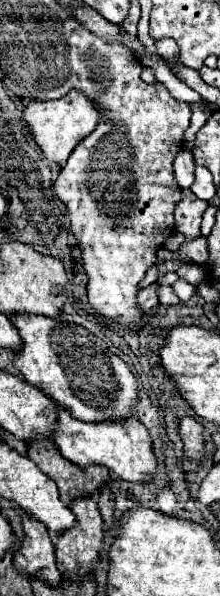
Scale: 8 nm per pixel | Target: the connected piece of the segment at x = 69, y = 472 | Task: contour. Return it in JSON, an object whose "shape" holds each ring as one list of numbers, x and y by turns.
{"shape":[[33,439,33,443,27,443,27,455,57,483,65,505,81,495,89,495,85,489,101,489,105,479,109,479,107,467,85,467,85,471,81,471,75,463,69,463,51,439]]}

